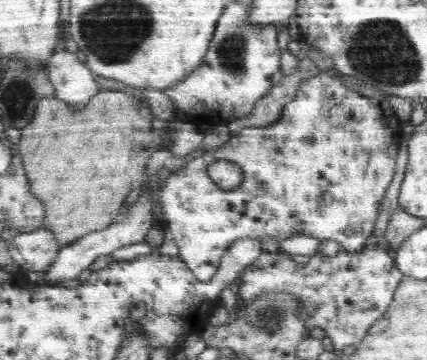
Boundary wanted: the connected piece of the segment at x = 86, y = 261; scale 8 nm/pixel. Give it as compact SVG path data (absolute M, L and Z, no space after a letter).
M143 189L136 201L129 206L127 215L122 215L121 219L116 223L99 231L88 233L72 244L61 246L53 263L45 271L47 283L54 285L57 282L76 279L81 271L88 269L89 265L101 255L111 254L115 249L125 247L125 245L143 242L151 227L156 225L153 221L154 213L152 211L151 197L151 191Z

